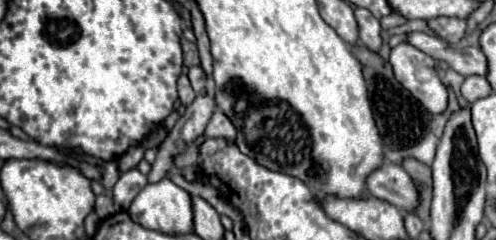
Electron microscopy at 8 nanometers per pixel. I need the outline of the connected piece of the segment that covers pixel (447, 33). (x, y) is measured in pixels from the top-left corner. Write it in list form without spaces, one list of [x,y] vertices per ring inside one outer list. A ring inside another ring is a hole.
[[[433,18],[429,20],[429,26],[447,42],[459,42],[467,30],[465,20],[461,18]]]

